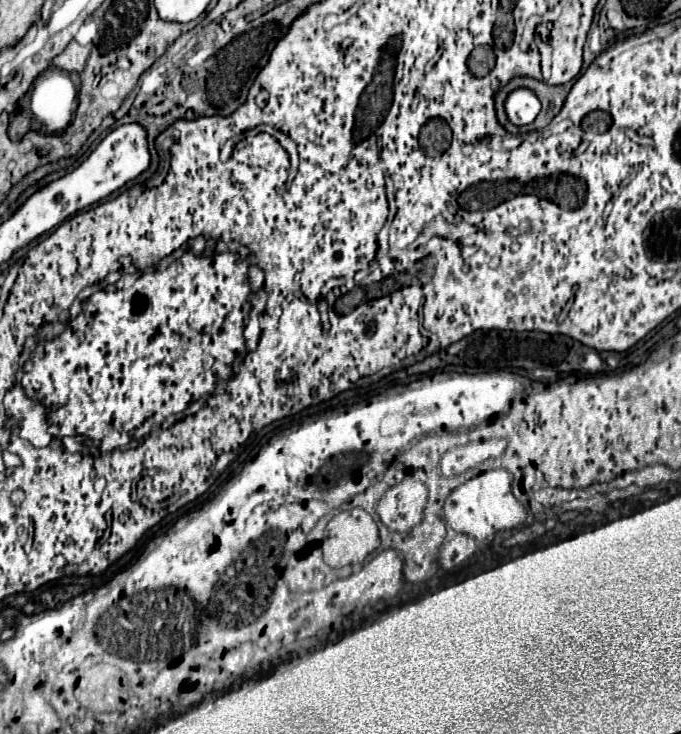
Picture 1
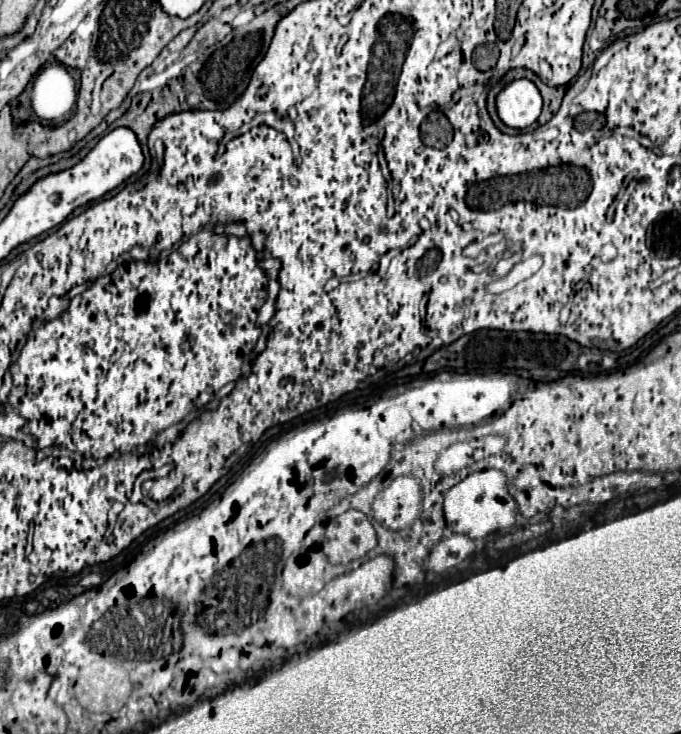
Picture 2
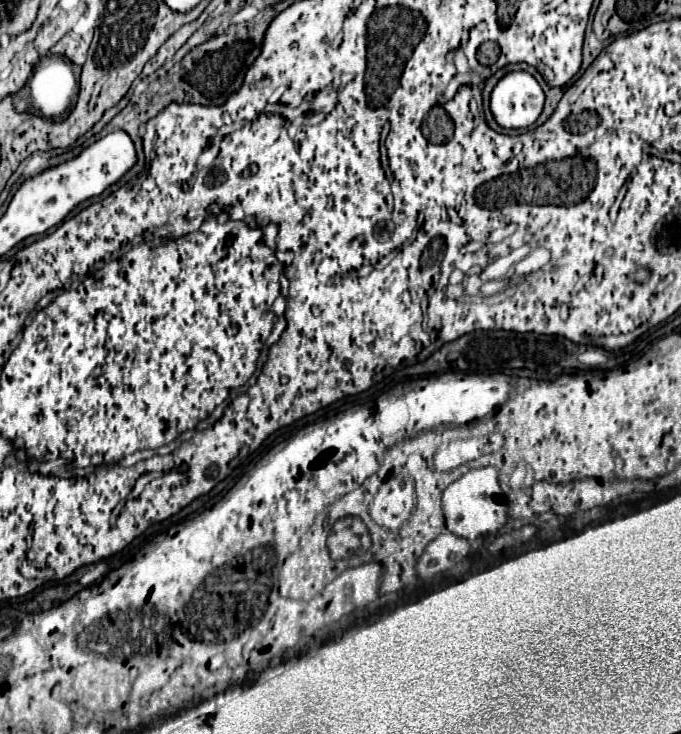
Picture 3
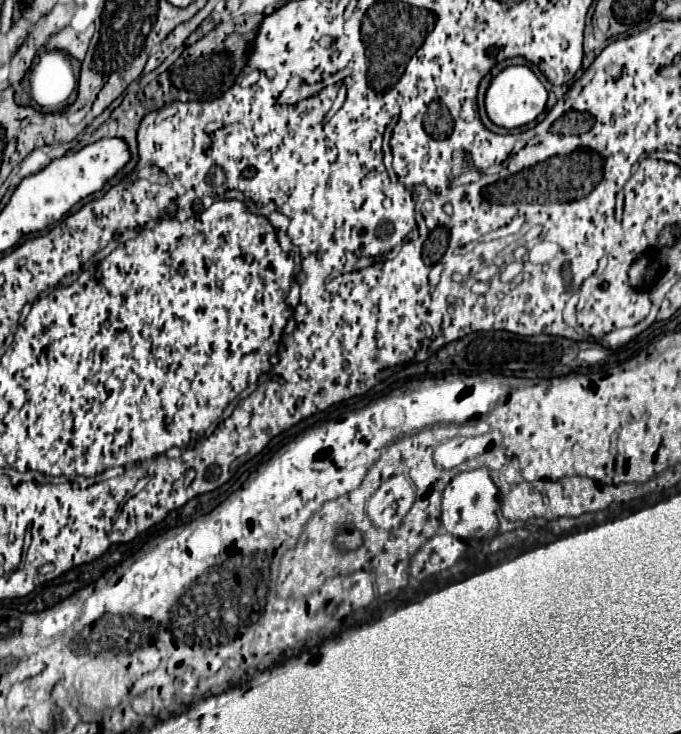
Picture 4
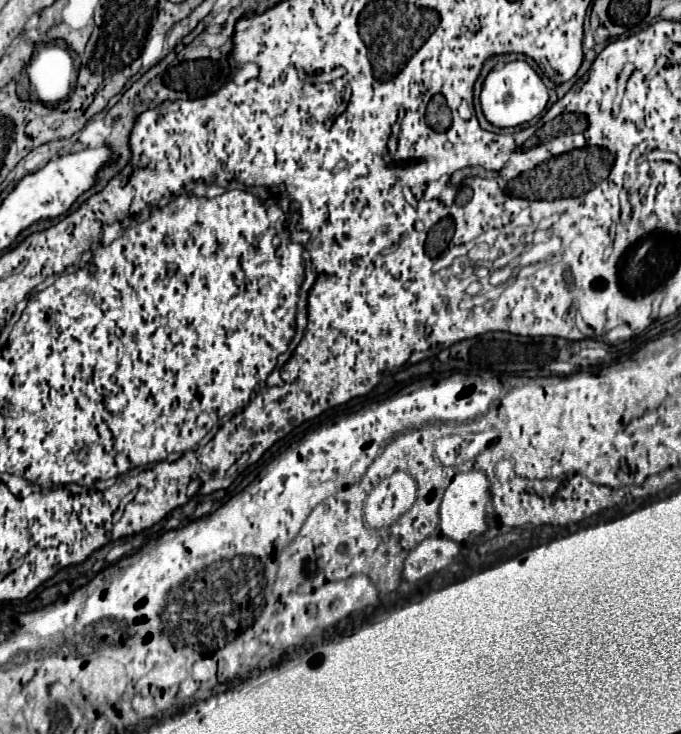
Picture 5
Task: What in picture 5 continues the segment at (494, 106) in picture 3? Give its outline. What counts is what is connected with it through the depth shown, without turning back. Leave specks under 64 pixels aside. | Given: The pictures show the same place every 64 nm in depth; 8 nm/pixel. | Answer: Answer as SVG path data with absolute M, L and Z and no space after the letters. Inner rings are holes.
M524 60L506 62L502 68L492 68L480 92L480 106L486 120L498 128L512 128L536 118L548 104L548 88L534 68Z

